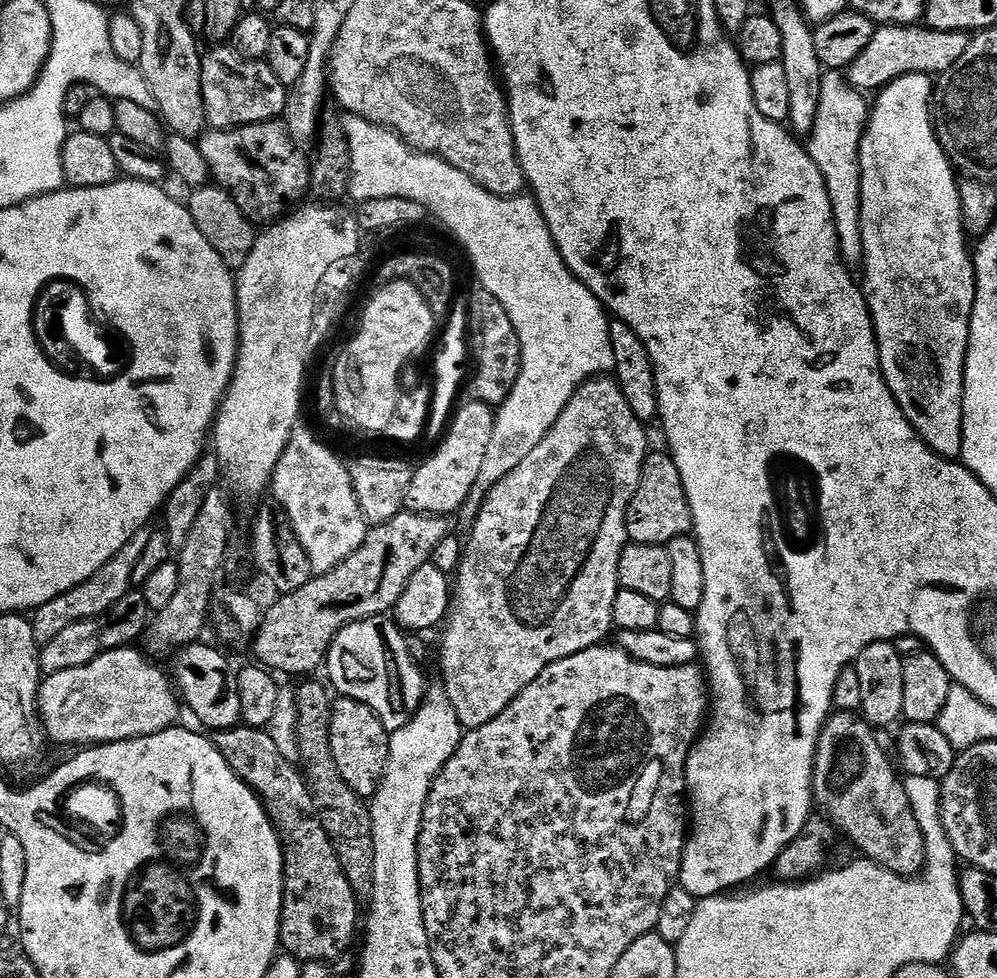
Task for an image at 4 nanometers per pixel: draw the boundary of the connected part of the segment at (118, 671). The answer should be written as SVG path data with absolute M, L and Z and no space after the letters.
M132 646L109 648L101 651L94 662L86 662L86 666L44 676L38 711L47 739L49 736L56 744L95 746L158 734L173 727L177 723L177 689L169 673L167 676L162 669L155 668L143 651L136 650Z

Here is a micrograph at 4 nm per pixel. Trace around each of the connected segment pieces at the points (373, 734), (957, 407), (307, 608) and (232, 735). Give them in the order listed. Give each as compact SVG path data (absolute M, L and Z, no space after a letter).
M340 698L332 705L332 721L330 722L330 750L334 754L334 762L338 762L338 770L351 792L361 798L371 798L380 789L380 779L388 769L390 732L384 728L383 722L368 704L358 700Z
M911 72L905 76L891 80L884 88L879 89L874 103L870 108L870 119L864 135L861 138L861 234L862 242L865 243L865 260L862 267L862 291L865 300L868 301L868 312L872 315L872 325L876 331L876 345L880 355L880 369L888 383L888 389L894 394L894 398L900 404L904 417L911 422L912 427L920 433L921 440L928 447L933 448L939 456L945 458L959 457L962 450L962 402L964 401L964 363L968 349L964 348L964 340L884 340L884 208L892 208L892 288L908 288L908 308L916 308L912 316L964 316L964 308L974 310L974 294L976 293L976 275L972 265L972 252L970 244L964 241L964 223L966 223L964 211L960 205L960 184L956 180L956 172L952 169L953 161L943 144L940 143L937 125L934 123L934 112L928 107L934 104L934 80L931 75L922 72Z
M403 510L394 518L369 529L363 546L346 560L328 572L315 575L314 579L302 586L293 587L283 593L269 609L265 609L261 617L259 630L254 637L256 658L259 665L272 672L278 670L292 674L294 672L310 672L327 661L328 652L335 636L347 625L362 619L378 615L387 615L395 609L398 598L409 585L415 571L428 564L432 554L445 540L450 528L447 517L433 516L432 513L419 513L415 510Z
M247 726L221 728L215 733L214 743L228 759L228 765L260 797L284 850L280 948L297 956L300 962L329 962L338 959L351 946L356 923L362 920L362 908L360 912L356 891L320 821L305 773L280 757L280 748L270 733Z

